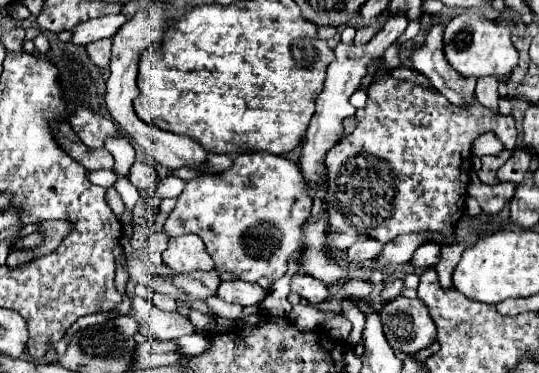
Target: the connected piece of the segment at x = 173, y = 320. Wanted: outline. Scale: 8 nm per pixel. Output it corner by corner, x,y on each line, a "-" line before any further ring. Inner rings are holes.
135,296
131,298
131,306
133,306
135,317
139,319
137,320
139,324
145,324
157,340
173,340
185,334
193,334
191,322
185,316
181,316
177,310
163,312
155,308
149,300
135,298

